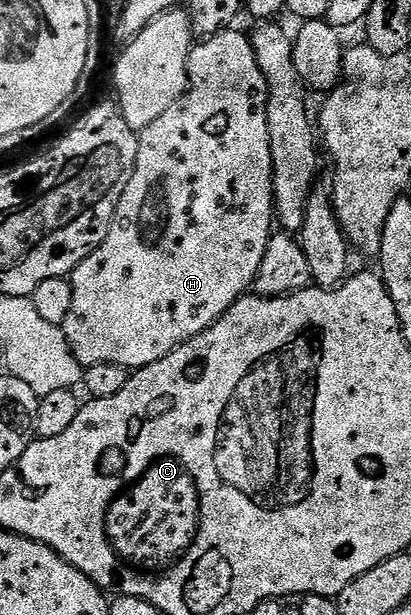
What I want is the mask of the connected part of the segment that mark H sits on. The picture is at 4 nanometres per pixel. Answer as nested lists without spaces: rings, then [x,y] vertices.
[[[225,28],[220,33],[215,34],[213,38],[205,38],[199,44],[193,45],[192,51],[188,54],[188,90],[184,93],[184,97],[180,99],[176,105],[172,106],[166,112],[162,112],[162,116],[158,116],[158,120],[154,120],[154,124],[150,124],[150,128],[139,131],[138,137],[138,160],[134,172],[130,176],[130,180],[126,184],[126,188],[122,192],[122,196],[116,205],[114,212],[114,220],[110,224],[110,228],[106,232],[106,240],[102,240],[102,244],[97,250],[92,250],[81,260],[76,269],[70,275],[72,291],[74,292],[74,300],[70,304],[70,316],[66,316],[62,327],[66,340],[72,349],[72,355],[80,361],[81,367],[87,368],[94,364],[118,364],[125,368],[139,368],[149,366],[158,360],[162,360],[162,356],[166,356],[184,342],[189,342],[194,336],[198,336],[206,328],[210,328],[213,322],[220,319],[220,315],[228,310],[238,298],[243,298],[249,293],[250,287],[255,283],[258,276],[258,264],[262,264],[262,255],[266,252],[266,244],[268,239],[274,233],[274,203],[272,200],[272,157],[270,156],[270,128],[268,127],[268,85],[262,76],[262,68],[258,68],[258,60],[254,56],[254,48],[252,47],[251,37],[247,33],[239,34],[236,28]]]

